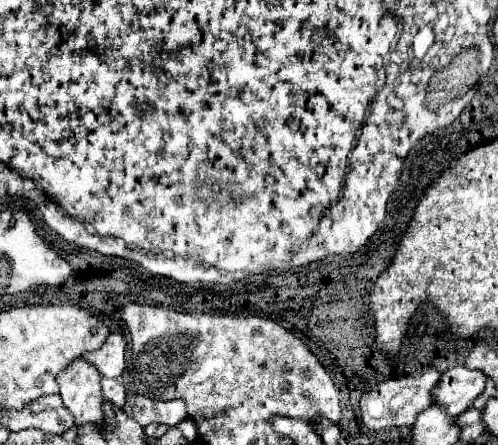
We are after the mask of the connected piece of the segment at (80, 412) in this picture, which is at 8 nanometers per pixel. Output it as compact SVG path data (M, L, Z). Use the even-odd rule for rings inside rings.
M75 359L63 373L57 375L63 405L71 411L77 425L103 421L101 375L85 359Z

